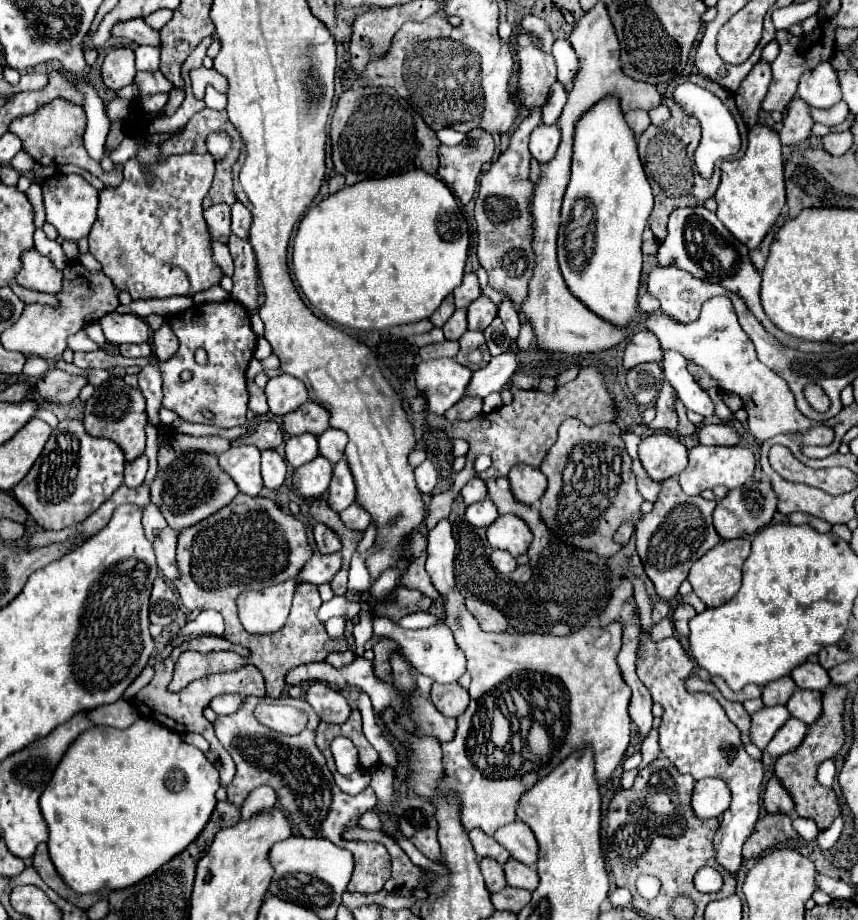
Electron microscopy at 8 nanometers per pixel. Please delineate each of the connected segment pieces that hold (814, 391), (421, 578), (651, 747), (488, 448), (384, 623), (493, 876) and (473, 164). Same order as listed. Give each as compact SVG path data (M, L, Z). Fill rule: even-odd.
M807 386L805 388L805 398L818 412L826 412L830 407L830 400L819 386Z
M421 556L421 558L417 558L417 560L411 562L409 570L401 578L401 584L403 584L403 588L415 588L415 590L421 590L425 594L429 592L429 596L433 600L439 598L437 590L433 588L431 580L429 580L429 574L425 572L425 556Z
M651 730L649 736L645 738L643 746L641 746L641 754L643 754L643 762L639 768L645 768L649 762L653 762L659 756L659 744L657 744L657 730Z
M589 366L589 368L583 368L573 382L555 390L553 396L547 396L539 390L519 390L509 406L501 406L489 414L479 414L477 418L473 418L469 422L453 422L453 428L451 428L453 436L469 442L467 464L461 472L457 472L455 486L451 486L449 492L435 494L431 498L431 502L427 506L427 514L425 514L425 528L431 530L439 520L449 516L455 494L459 494L459 490L467 484L467 480L471 480L475 476L473 462L479 454L489 454L493 460L491 468L481 474L481 480L507 476L511 466L517 462L525 462L533 468L539 468L543 456L555 444L557 428L563 424L563 420L577 418L577 420L585 422L587 426L595 426L601 422L613 422L613 416L615 416L615 406L605 388L603 376L597 368Z
M375 616L373 618L373 632L377 636L385 636L391 638L395 642L399 642L401 652L405 656L405 660L421 674L433 678L439 684L451 684L457 682L463 672L465 672L465 656L463 652L457 648L455 640L453 640L453 632L445 626L445 624L435 624L431 628L423 628L423 630L403 630L401 626L397 626L395 622L391 622L389 618L381 618Z
M481 858L479 866L481 866L481 874L485 878L485 886L489 892L499 892L507 886L503 866L497 864L493 858Z
M471 130L467 138L477 142L475 150L467 150L463 144L453 148L449 146L439 148L441 164L437 176L455 192L461 204L467 204L473 198L481 166L485 162L491 162L495 148L491 134L483 134L481 130Z

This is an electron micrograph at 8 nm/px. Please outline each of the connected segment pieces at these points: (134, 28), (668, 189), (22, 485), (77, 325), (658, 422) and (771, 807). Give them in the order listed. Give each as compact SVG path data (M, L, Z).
M131 18L127 22L117 22L113 26L113 36L121 36L121 38L129 38L137 44L149 44L149 46L159 46L159 32L151 30L143 18Z
M671 82L663 94L663 104L671 110L671 118L663 126L649 126L641 136L639 136L639 158L645 168L647 180L653 188L655 196L655 206L649 216L651 230L657 240L663 240L667 236L667 218L675 208L681 206L699 206L707 198L711 198L719 186L719 172L715 172L709 180L701 178L695 172L693 164L693 152L699 146L701 140L701 126L697 118L687 116L680 106L673 102L673 90L675 84Z
M63 418L59 420L57 428L53 428L53 434L47 440L47 446L43 448L43 454L37 458L35 466L31 466L23 482L19 482L19 486L13 488L13 496L35 518L35 522L41 528L63 530L67 526L75 526L87 520L123 484L123 466L123 450L115 442L87 434L79 418Z
M67 262L63 274L63 306L51 308L43 304L27 304L21 318L1 334L1 344L5 346L5 350L37 356L43 360L57 360L67 348L67 338L71 334L79 332L85 324L99 320L119 306L115 286L105 274L93 274L85 270L81 262Z
M665 380L657 398L657 416L655 420L649 424L649 428L653 430L667 430L667 432L675 432L677 430L677 414L675 414L675 388Z
M775 776L765 786L763 802L765 802L767 812L783 812L783 814L791 814L793 806L795 806L793 798L789 798L789 792Z

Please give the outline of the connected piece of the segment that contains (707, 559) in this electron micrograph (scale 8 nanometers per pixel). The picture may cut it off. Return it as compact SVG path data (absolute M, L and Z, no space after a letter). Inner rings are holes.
M735 538L735 540L723 540L715 548L711 548L707 554L703 554L689 572L689 582L693 586L693 592L711 608L711 606L721 606L727 600L735 596L735 592L741 588L741 568L743 562L749 556L749 540L745 538Z

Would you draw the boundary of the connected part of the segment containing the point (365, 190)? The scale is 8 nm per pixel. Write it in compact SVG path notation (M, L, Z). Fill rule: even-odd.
M411 170L405 174L397 174L397 176L369 178L369 180L357 182L353 186L345 186L337 194L321 200L317 206L309 208L297 228L295 242L293 242L293 274L295 274L303 294L311 302L311 306L315 310L319 310L321 314L325 314L329 320L333 320L341 326L357 328L357 330L383 330L389 326L409 324L409 322L419 322L423 318L429 318L439 308L441 300L461 284L463 266L467 260L467 248L469 248L467 222L461 214L461 208L459 208L455 196L451 194L451 190L441 180L437 180L433 174L427 174L423 170Z

